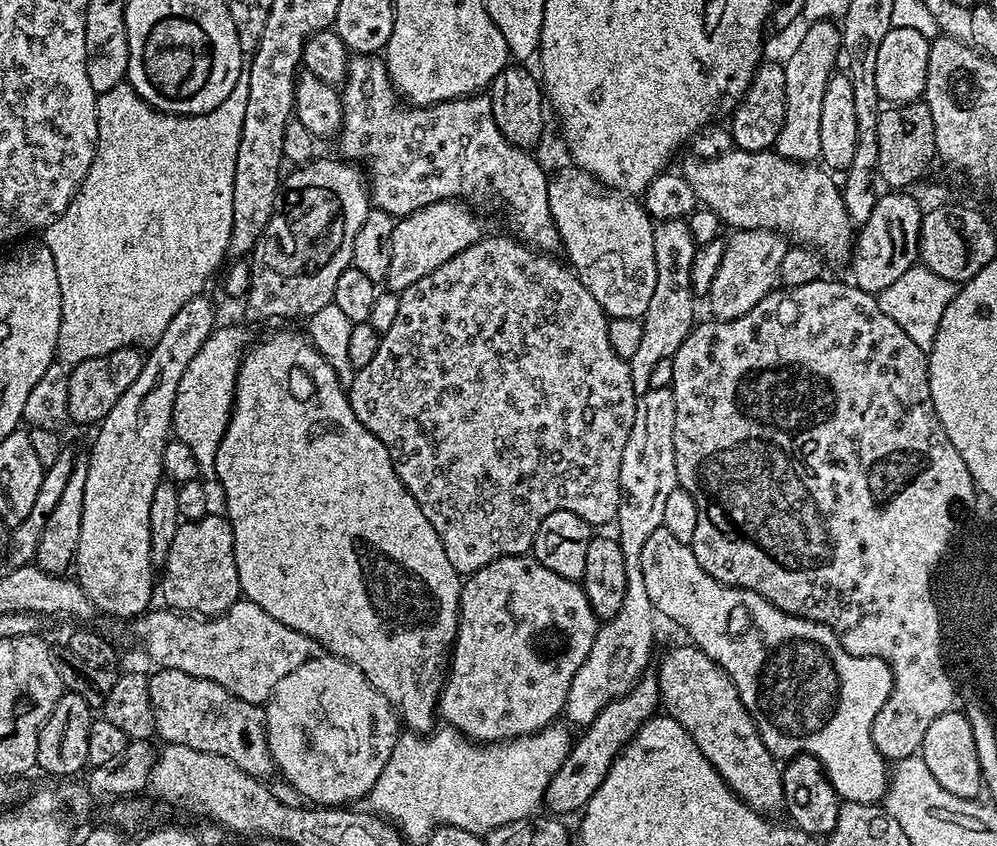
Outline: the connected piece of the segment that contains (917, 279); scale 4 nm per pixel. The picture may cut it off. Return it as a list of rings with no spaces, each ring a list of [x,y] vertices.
[[[913,266],[902,274],[902,278],[896,279],[886,290],[882,290],[876,296],[878,306],[882,314],[894,318],[902,331],[914,341],[924,353],[929,353],[934,346],[934,338],[938,334],[938,326],[942,322],[942,314],[946,314],[946,306],[955,298],[958,288],[946,278],[934,274],[932,270],[923,266]]]

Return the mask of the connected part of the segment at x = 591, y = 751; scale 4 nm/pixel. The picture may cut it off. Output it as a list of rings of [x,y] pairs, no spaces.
[[[645,674],[624,693],[610,701],[600,711],[598,718],[583,729],[584,732],[568,750],[568,757],[562,766],[550,778],[544,791],[543,807],[553,817],[565,818],[571,812],[579,813],[588,804],[588,799],[602,786],[610,766],[616,761],[616,755],[627,746],[632,735],[649,720],[661,703],[660,682],[655,675]]]

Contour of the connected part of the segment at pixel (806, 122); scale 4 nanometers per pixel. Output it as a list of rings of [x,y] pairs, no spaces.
[[[829,19],[811,23],[788,60],[785,59],[786,115],[774,145],[780,156],[796,163],[815,161],[821,150],[822,100],[841,51],[841,31]]]

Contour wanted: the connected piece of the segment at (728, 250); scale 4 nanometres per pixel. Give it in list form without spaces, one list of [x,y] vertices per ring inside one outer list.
[[[765,228],[745,232],[736,230],[731,235],[727,237],[718,274],[714,274],[710,290],[706,293],[706,300],[712,307],[711,315],[719,321],[733,320],[746,314],[777,287],[782,258],[786,258],[790,247],[789,241],[779,232],[767,232]]]

